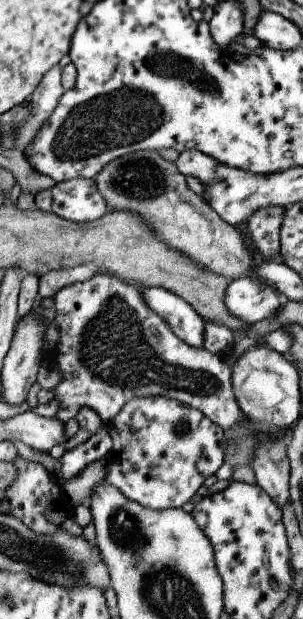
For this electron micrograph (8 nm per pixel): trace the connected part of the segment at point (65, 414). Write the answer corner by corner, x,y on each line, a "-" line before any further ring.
102,272
87,281
66,285
52,295
52,309
55,309
53,320
59,331
59,340
54,349
57,357
53,357
53,362
61,375
61,381
52,391
59,405
54,416
65,424
77,415
79,407
87,407
95,411
108,426
130,399
157,395
197,409
222,430
239,425
244,415
235,401
230,370
224,359
209,353
205,348
189,347
175,337
163,319
147,307
141,297
142,289
138,284
130,284
117,279
115,275

